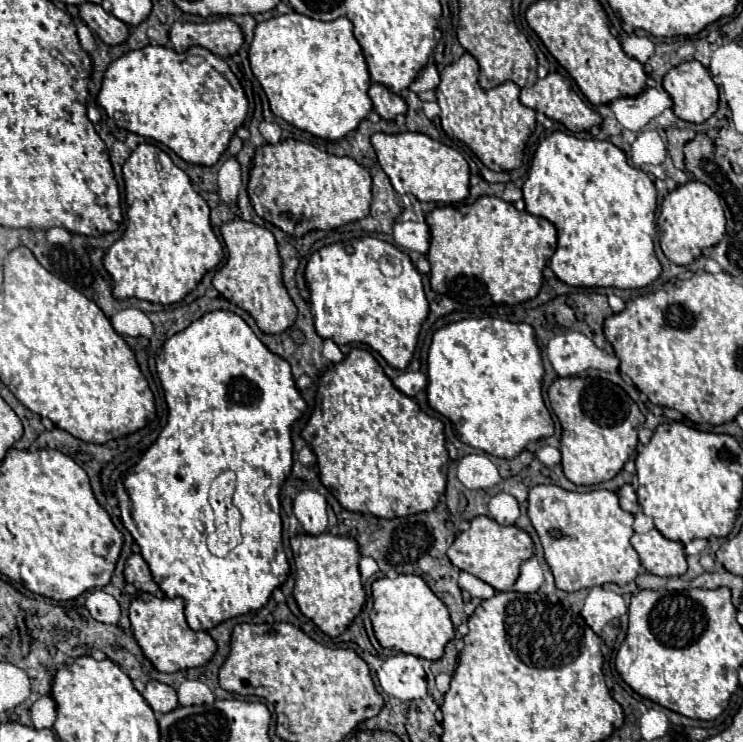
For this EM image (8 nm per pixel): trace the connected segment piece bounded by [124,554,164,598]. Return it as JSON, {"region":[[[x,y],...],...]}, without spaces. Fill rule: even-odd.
{"region":[[[132,554],[128,560],[126,560],[126,566],[124,566],[124,578],[128,584],[132,584],[136,590],[140,592],[150,592],[154,594],[156,598],[162,598],[162,590],[158,588],[158,584],[152,580],[152,574],[144,562],[144,558],[140,554]]]}

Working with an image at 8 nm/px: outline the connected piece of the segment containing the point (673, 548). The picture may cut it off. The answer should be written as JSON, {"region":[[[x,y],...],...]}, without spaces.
{"region":[[[656,528],[646,534],[632,536],[632,548],[638,552],[646,572],[656,576],[682,576],[686,572],[686,558],[680,542],[672,542]]]}

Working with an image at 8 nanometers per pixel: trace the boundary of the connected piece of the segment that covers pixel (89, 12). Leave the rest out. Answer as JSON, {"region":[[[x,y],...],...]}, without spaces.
{"region":[[[82,4],[80,18],[102,38],[104,44],[110,46],[122,44],[130,34],[130,28],[116,16],[108,14],[100,4]]]}

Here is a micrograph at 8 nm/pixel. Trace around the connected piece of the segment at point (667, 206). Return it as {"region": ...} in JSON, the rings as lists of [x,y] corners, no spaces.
{"region":[[[686,182],[666,194],[660,216],[658,216],[658,232],[660,232],[660,246],[664,256],[674,264],[690,264],[694,262],[704,248],[716,246],[726,234],[726,218],[720,204],[720,196],[702,182]]]}

